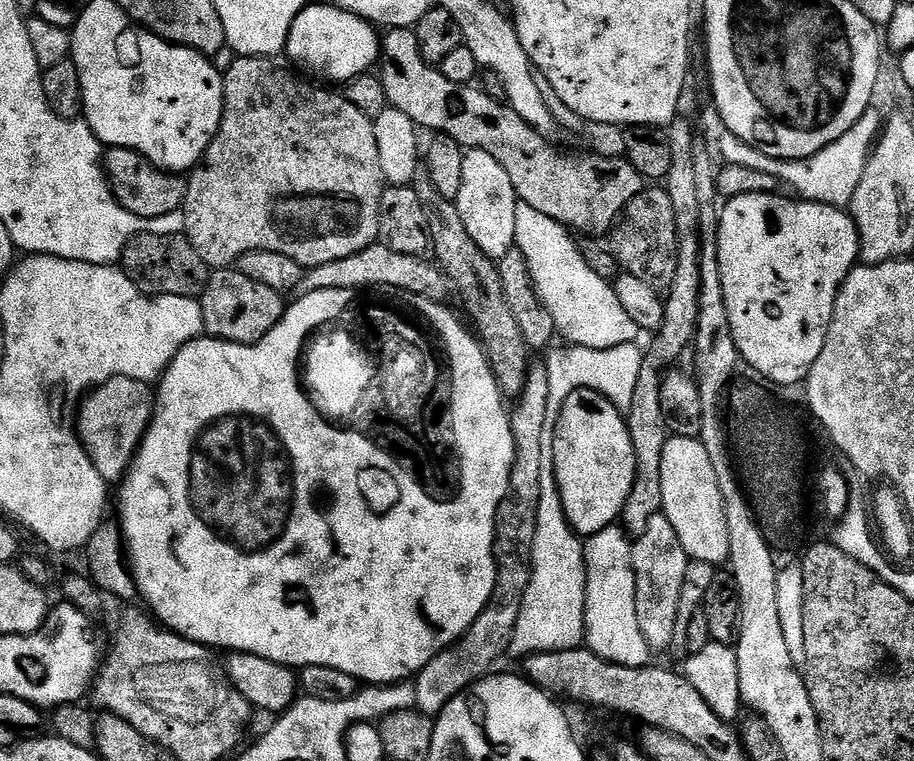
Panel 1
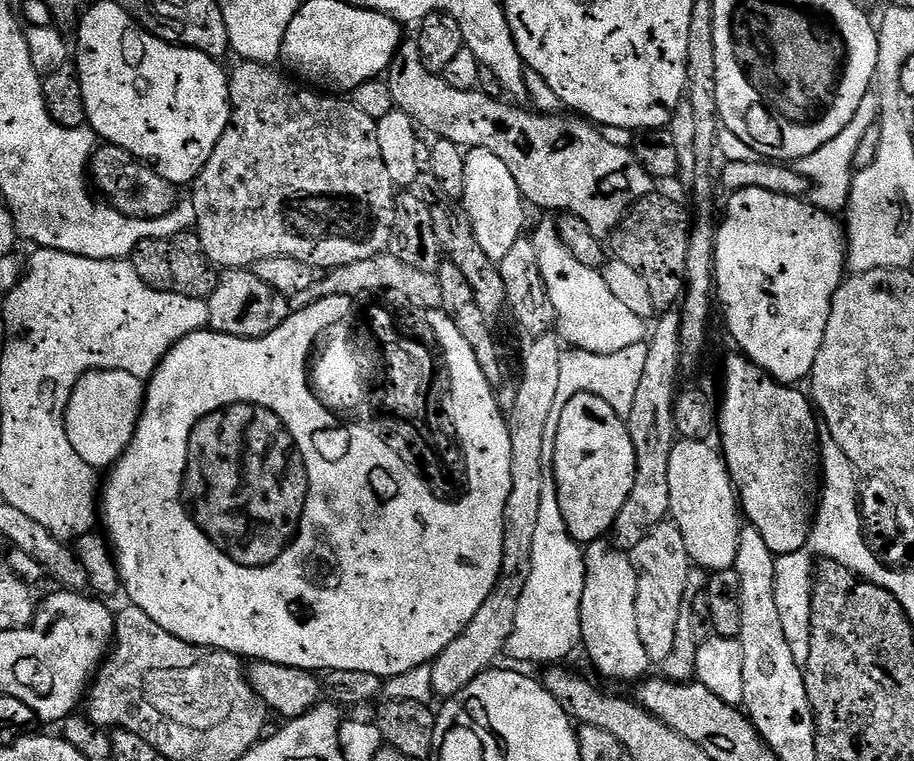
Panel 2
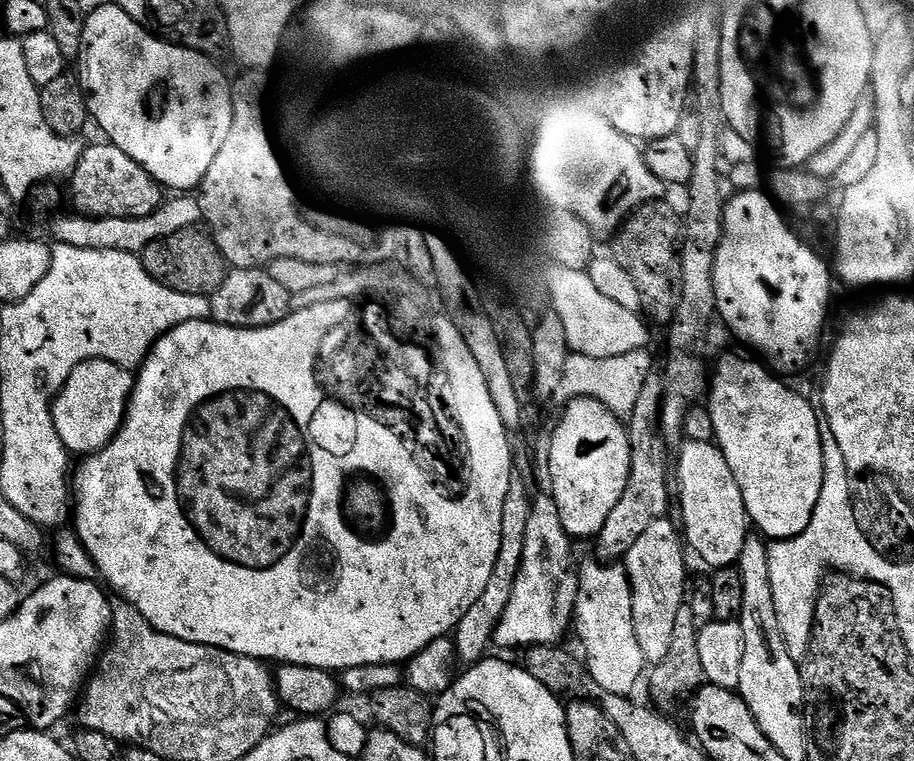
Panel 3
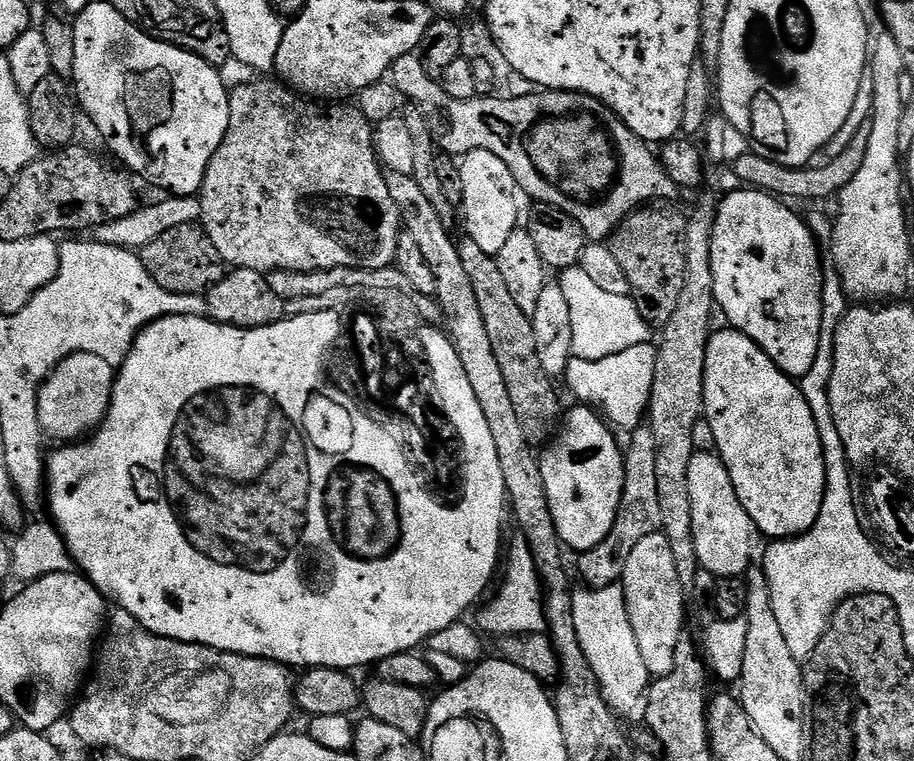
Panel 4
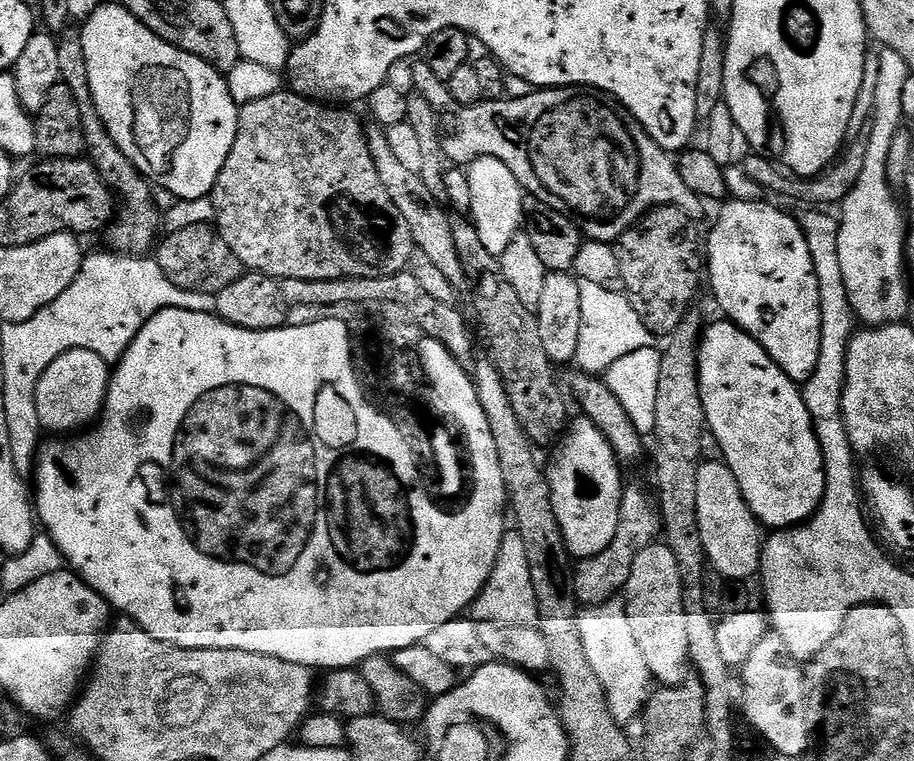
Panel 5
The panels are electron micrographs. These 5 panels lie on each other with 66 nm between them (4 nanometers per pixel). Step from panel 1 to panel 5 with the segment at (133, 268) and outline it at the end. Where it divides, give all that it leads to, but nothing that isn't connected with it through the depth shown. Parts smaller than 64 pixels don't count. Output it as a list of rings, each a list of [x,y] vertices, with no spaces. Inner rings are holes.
[[[211,223],[188,224],[166,236],[159,241],[154,259],[162,266],[166,278],[170,278],[170,282],[174,282],[174,286],[182,290],[215,296],[226,290],[230,282],[238,282],[238,278],[245,275],[243,262],[236,257],[234,250],[230,250],[230,246],[226,246],[226,242]]]

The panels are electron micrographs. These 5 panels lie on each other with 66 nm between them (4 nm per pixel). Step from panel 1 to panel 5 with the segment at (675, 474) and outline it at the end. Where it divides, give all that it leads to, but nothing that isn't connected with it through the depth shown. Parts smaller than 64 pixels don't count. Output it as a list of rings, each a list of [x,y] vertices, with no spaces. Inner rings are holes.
[[[710,461],[708,463],[701,463],[698,470],[698,530],[702,534],[702,546],[704,547],[704,554],[707,563],[717,571],[718,574],[724,576],[724,579],[728,582],[734,580],[742,580],[745,582],[751,581],[751,576],[755,577],[760,570],[760,554],[762,551],[762,525],[759,520],[756,519],[754,513],[750,510],[750,506],[746,506],[746,502],[742,498],[742,490],[738,490],[738,482],[734,478],[734,474],[728,469],[727,464],[720,463],[718,461]]]

